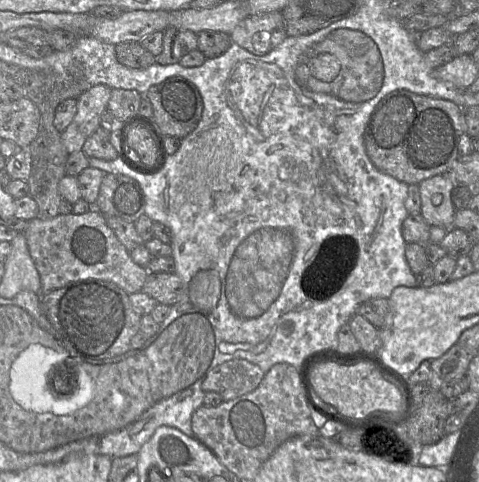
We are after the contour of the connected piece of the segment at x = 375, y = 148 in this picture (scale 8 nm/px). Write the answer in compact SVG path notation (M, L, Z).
M395 90L375 107L364 132L364 146L379 171L407 185L418 185L433 176L447 174L459 157L458 144L463 133L463 109L454 102Z

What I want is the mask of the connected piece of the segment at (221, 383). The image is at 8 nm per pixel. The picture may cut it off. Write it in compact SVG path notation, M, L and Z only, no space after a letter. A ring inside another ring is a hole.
M233 359L212 369L202 383L204 392L217 392L224 401L255 390L265 376L262 369L245 359Z

